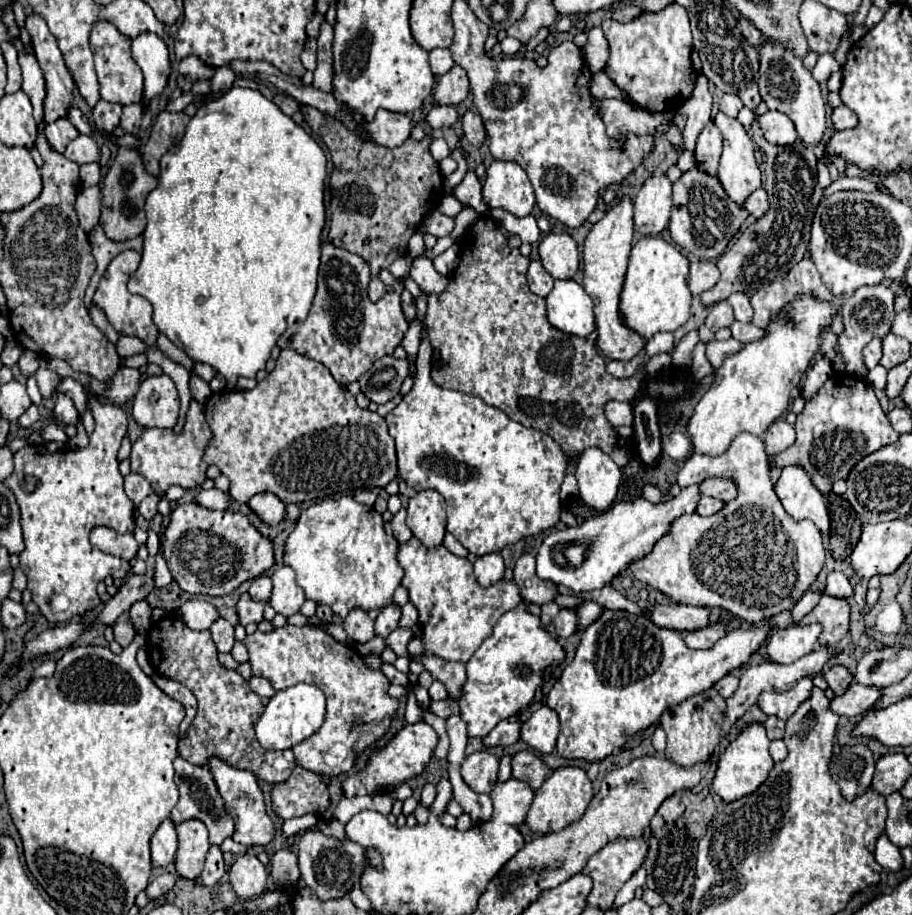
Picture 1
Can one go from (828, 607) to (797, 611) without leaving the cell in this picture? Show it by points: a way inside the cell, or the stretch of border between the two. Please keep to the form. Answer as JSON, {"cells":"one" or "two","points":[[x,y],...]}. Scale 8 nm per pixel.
{"cells":"two","points":[[799,623],[800,620],[802,620],[802,618],[806,617],[806,614],[809,614],[818,605],[819,599],[823,596],[823,593]]}

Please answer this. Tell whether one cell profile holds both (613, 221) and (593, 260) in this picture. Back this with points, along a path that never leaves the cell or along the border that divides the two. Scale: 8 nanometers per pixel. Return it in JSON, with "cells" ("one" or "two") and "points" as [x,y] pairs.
{"cells":"one","points":[[607,227],[594,245]]}

